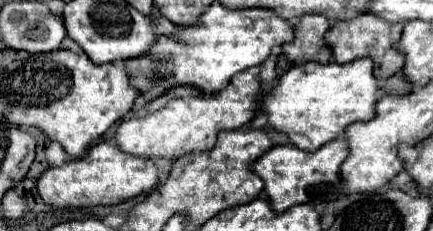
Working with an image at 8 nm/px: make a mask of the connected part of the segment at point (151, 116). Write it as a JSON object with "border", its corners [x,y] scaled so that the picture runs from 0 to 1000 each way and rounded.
{"border":[[[559,307],[536,333],[536,359],[527,359],[522,385],[494,411],[471,411],[448,377],[416,368],[379,420],[342,446],[328,481],[319,481],[333,498],[309,498],[291,532],[282,524],[268,567],[268,619],[277,654],[342,688],[411,688],[443,654],[480,654],[499,619],[499,584],[513,558],[554,558],[587,506],[596,455],[596,394],[600,342],[573,307]]]}

